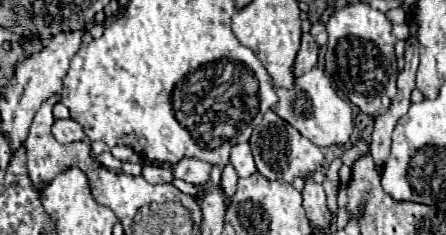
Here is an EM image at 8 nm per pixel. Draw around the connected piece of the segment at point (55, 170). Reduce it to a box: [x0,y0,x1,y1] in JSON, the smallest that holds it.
[26,95,92,189]

